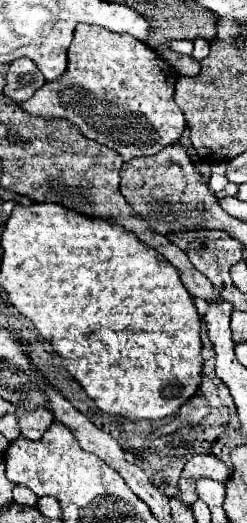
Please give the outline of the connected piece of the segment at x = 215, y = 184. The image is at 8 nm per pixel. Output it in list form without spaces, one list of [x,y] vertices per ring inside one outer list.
[[[212,163],[212,177],[208,181],[208,187],[212,193],[222,191],[228,183],[228,179],[224,179],[224,167],[226,167],[226,163]]]

